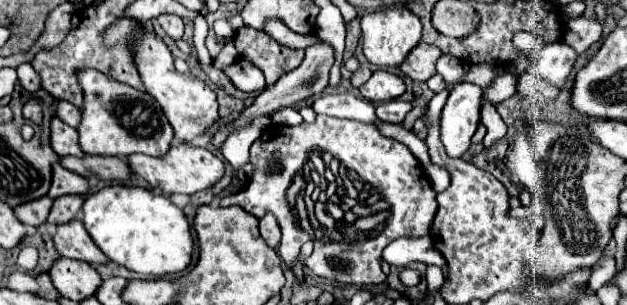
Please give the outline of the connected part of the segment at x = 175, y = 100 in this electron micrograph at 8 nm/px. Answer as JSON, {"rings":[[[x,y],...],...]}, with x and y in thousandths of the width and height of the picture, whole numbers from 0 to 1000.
{"rings":[[[206,59],[190,66],[187,79],[180,79],[180,92],[174,92],[174,105],[167,105],[167,131],[180,151],[190,125],[196,118],[209,118],[215,125],[212,164],[215,164],[215,190],[219,190],[219,223],[225,243],[225,262],[234,289],[234,302],[254,334],[257,361],[263,367],[270,407],[279,426],[279,452],[285,466],[305,466],[311,446],[327,439],[340,400],[349,393],[349,367],[346,367],[346,321],[343,302],[321,262],[314,262],[308,243],[289,243],[279,230],[276,216],[276,184],[273,164],[263,151],[263,138],[247,111],[231,111],[228,98],[219,92],[219,79]]]}

